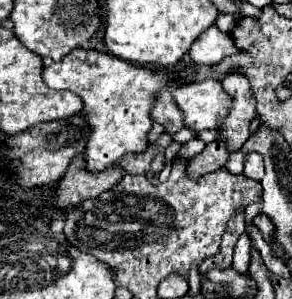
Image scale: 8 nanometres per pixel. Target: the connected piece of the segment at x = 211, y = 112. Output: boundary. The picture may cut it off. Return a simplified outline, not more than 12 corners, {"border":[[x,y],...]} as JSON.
{"border":[[219,80],[173,88],[189,130],[217,128],[231,98]]}

